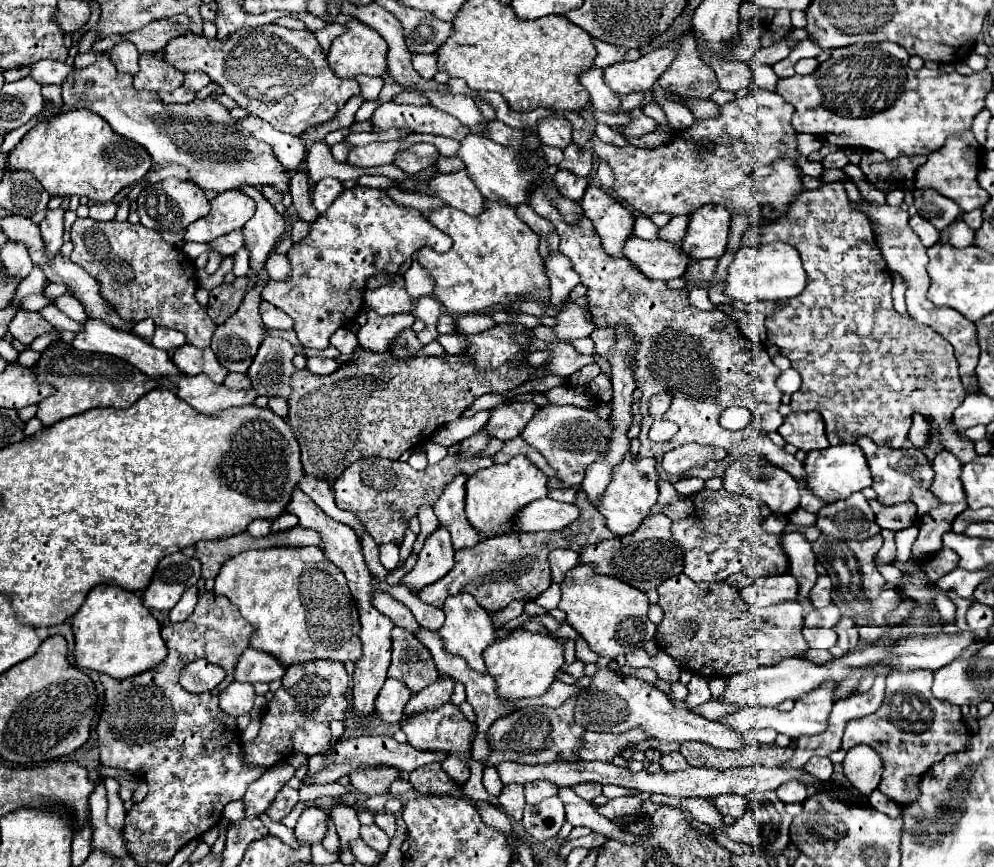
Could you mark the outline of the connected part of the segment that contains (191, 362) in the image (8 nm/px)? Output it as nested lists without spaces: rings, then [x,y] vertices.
[[[184,344],[174,350],[172,362],[184,374],[208,374],[214,384],[222,384],[228,370],[218,364],[214,352],[210,348],[196,348],[192,344]]]

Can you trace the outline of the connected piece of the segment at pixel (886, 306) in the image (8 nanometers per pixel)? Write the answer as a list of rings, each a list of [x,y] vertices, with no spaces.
[[[834,182],[834,184],[824,184],[816,190],[808,190],[804,188],[788,206],[788,212],[784,216],[778,216],[774,220],[770,220],[768,224],[764,224],[762,228],[758,226],[748,226],[742,234],[742,246],[756,246],[756,244],[768,244],[768,242],[776,242],[776,240],[782,240],[782,242],[788,242],[792,244],[798,252],[800,252],[800,258],[802,258],[802,264],[804,264],[804,270],[806,270],[806,276],[808,276],[808,282],[806,282],[806,288],[800,296],[796,296],[796,300],[784,300],[780,302],[780,310],[776,310],[772,316],[766,318],[766,328],[768,328],[768,340],[772,344],[776,344],[780,348],[780,354],[786,356],[792,364],[792,368],[802,376],[802,386],[800,390],[796,390],[792,394],[792,400],[790,400],[790,408],[792,412],[808,412],[808,410],[816,410],[822,414],[824,418],[824,424],[826,424],[826,436],[828,436],[828,442],[832,446],[836,444],[852,444],[856,442],[858,438],[862,436],[868,436],[874,444],[878,446],[888,446],[888,448],[902,448],[904,440],[906,440],[906,434],[912,426],[912,412],[920,412],[924,416],[930,416],[934,418],[934,428],[936,432],[940,434],[940,440],[942,440],[942,446],[946,450],[952,450],[958,460],[962,464],[968,464],[972,462],[978,454],[974,450],[974,444],[972,442],[962,442],[960,440],[960,432],[956,432],[956,428],[948,428],[948,420],[952,418],[952,412],[964,402],[964,386],[960,382],[960,376],[958,376],[958,362],[954,358],[954,348],[948,344],[948,340],[944,340],[938,332],[934,332],[930,326],[924,326],[924,324],[918,324],[916,320],[912,320],[908,314],[906,316],[900,316],[894,306],[892,306],[892,274],[888,272],[888,268],[884,266],[884,258],[880,254],[880,248],[876,246],[874,242],[874,232],[872,232],[872,226],[868,222],[868,218],[858,212],[858,210],[852,210],[850,208],[850,202],[846,200],[846,192],[844,192],[844,184],[842,182]]]

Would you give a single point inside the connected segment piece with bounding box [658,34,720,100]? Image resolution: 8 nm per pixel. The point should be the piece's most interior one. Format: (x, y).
(688, 75)

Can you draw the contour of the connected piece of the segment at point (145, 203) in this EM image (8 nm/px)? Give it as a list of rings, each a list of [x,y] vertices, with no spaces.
[[[166,178],[162,182],[156,184],[148,184],[138,200],[138,216],[140,216],[140,224],[146,228],[152,228],[156,232],[160,232],[160,236],[174,244],[174,246],[182,246],[184,242],[184,234],[186,228],[196,222],[198,218],[206,216],[210,210],[210,202],[204,196],[204,190],[200,190],[200,186],[196,186],[190,180],[178,180],[178,178]]]

